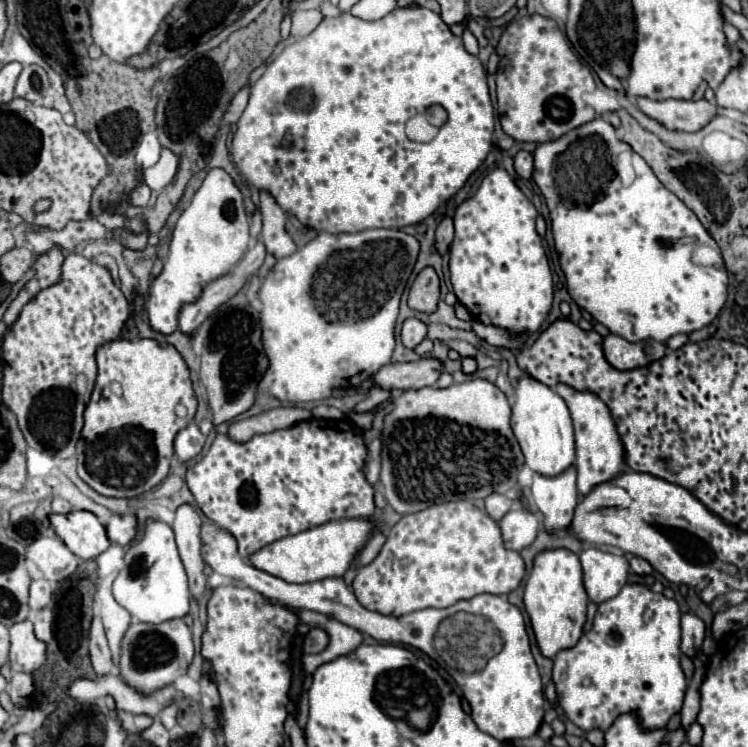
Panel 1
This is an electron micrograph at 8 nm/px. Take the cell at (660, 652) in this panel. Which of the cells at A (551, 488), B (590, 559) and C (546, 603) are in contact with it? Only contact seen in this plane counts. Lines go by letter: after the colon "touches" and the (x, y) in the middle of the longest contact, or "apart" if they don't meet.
A: apart
B: touches (613, 596)
C: touches (568, 647)

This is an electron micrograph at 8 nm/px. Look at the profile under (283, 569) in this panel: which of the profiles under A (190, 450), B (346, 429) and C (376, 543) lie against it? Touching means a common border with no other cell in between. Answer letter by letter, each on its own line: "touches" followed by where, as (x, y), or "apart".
A: apart
B: touches (308, 529)
C: touches (362, 548)

